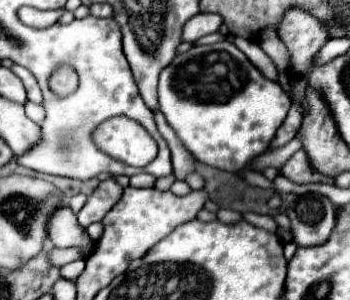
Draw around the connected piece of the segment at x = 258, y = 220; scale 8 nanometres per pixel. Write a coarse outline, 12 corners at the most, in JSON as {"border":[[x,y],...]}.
{"border":[[257,213],[243,215],[247,223],[277,231],[277,223],[271,215]]}

